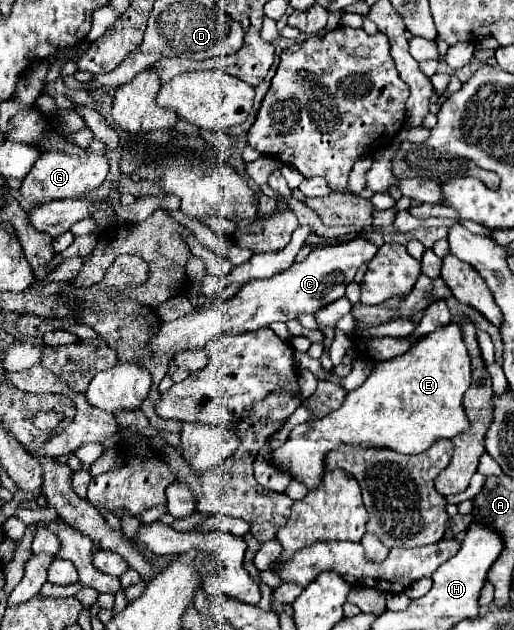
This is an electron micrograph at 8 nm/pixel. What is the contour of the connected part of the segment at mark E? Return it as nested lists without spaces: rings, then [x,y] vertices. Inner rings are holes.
[[[454,324],[442,326],[436,332],[428,334],[424,340],[420,340],[418,346],[414,346],[414,350],[408,350],[404,356],[376,364],[368,380],[360,388],[352,390],[338,410],[326,414],[324,418],[308,420],[296,426],[290,432],[286,444],[270,452],[266,460],[272,466],[276,466],[280,472],[286,472],[294,480],[302,482],[308,490],[314,490],[320,486],[324,478],[326,454],[340,444],[360,446],[360,448],[388,448],[400,454],[422,454],[434,442],[442,438],[452,440],[456,438],[456,434],[462,434],[464,430],[470,428],[470,420],[462,406],[462,398],[468,386],[470,386],[470,358],[462,342],[460,328]]]

